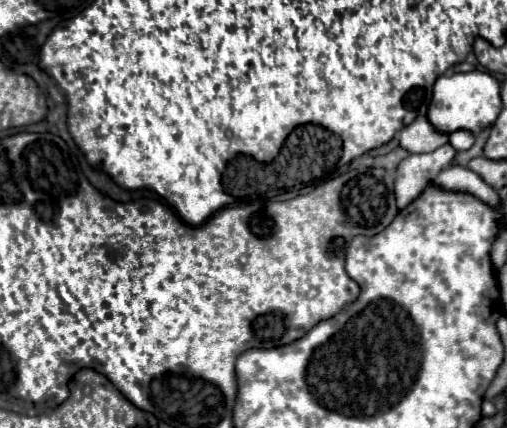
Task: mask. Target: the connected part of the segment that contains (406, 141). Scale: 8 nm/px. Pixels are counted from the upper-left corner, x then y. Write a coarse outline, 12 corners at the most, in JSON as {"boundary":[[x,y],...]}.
{"boundary":[[417,117],[400,131],[399,146],[427,153],[449,139],[427,117]]}

